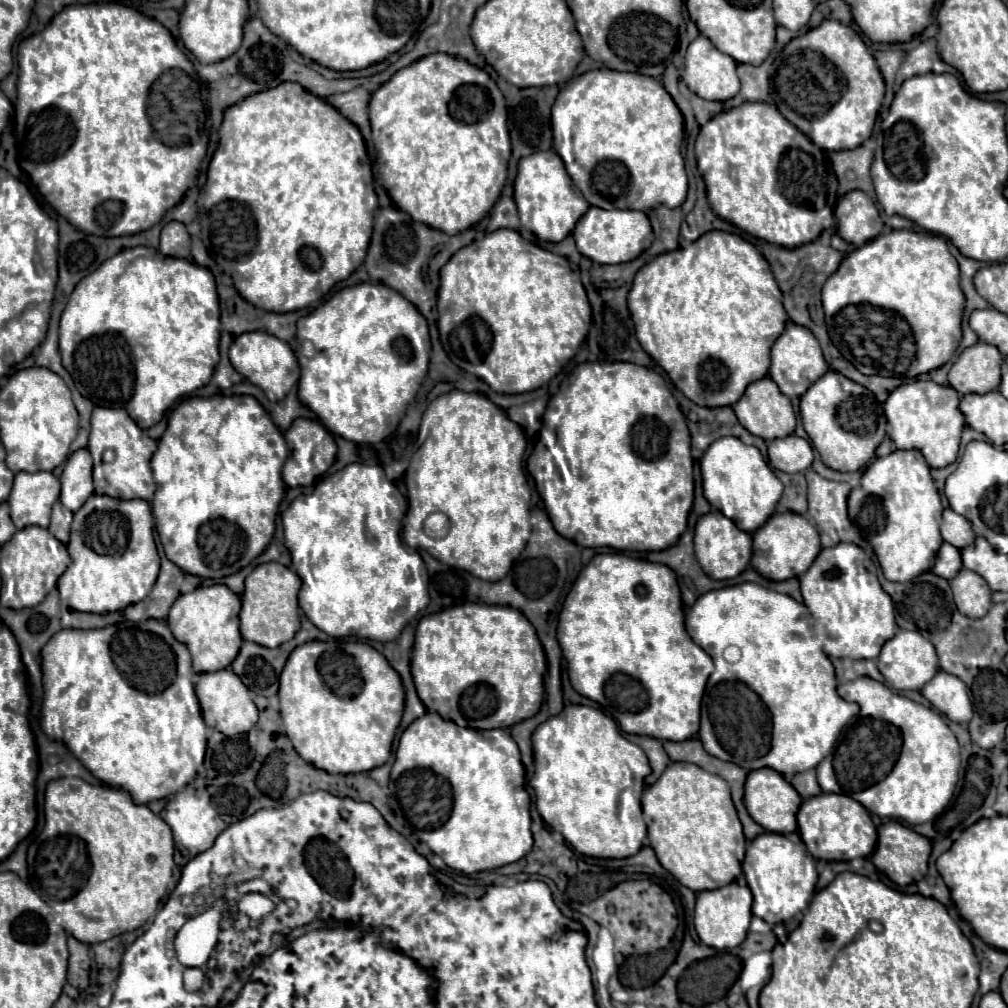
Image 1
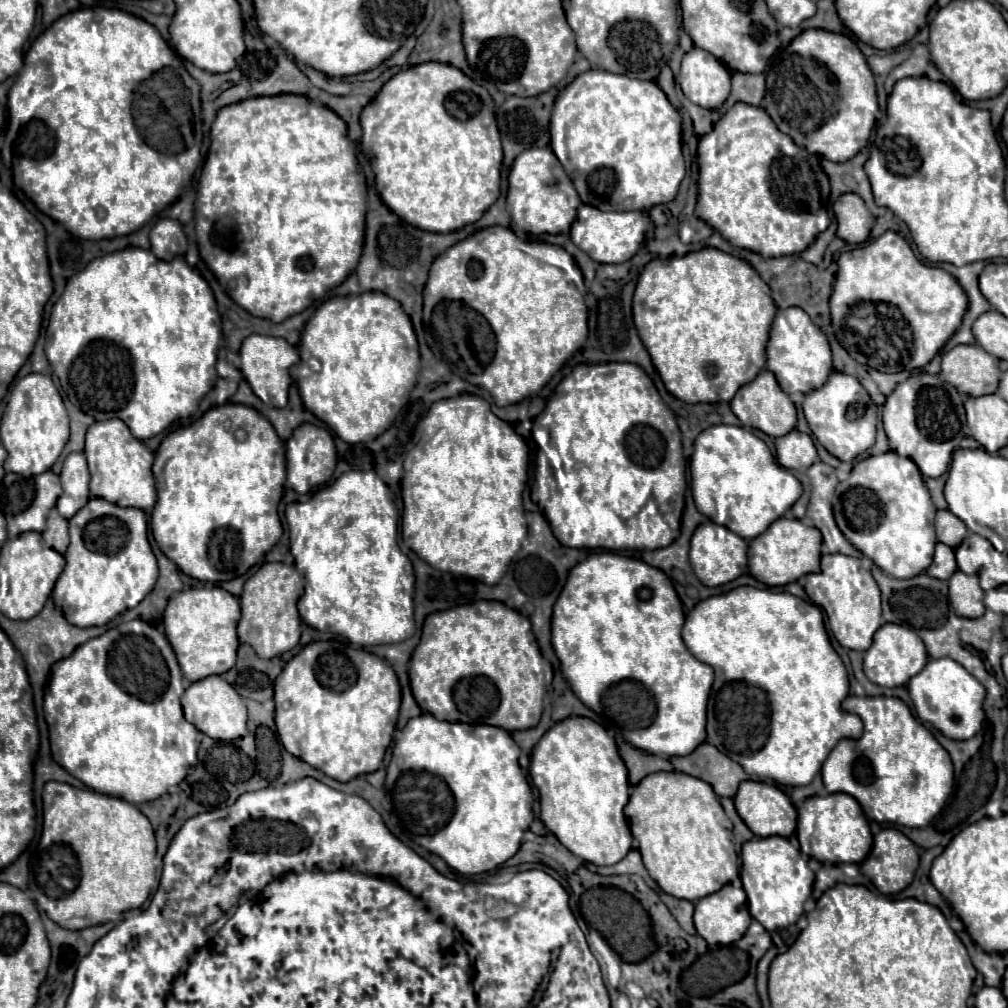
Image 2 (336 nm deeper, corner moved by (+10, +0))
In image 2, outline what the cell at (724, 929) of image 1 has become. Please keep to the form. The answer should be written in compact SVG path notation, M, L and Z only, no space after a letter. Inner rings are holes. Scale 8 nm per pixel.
M726 884L722 890L702 898L696 902L694 908L694 926L698 930L698 934L710 944L732 944L736 940L740 940L746 932L746 928L750 926L750 912L746 906L746 892L742 888L742 884Z

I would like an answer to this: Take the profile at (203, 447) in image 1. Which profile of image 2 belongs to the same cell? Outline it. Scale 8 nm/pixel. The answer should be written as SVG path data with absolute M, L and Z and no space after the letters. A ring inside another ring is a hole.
M214 406L196 422L170 432L156 450L154 478L158 500L150 520L152 536L174 564L196 580L224 582L242 576L282 536L278 502L284 494L286 480L284 442L272 424L250 406Z

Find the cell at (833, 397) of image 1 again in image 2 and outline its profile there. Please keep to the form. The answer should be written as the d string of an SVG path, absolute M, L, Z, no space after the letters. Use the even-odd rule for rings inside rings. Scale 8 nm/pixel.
M832 372L824 386L806 394L802 410L816 440L842 462L852 462L856 456L864 454L876 440L876 404L854 376Z

